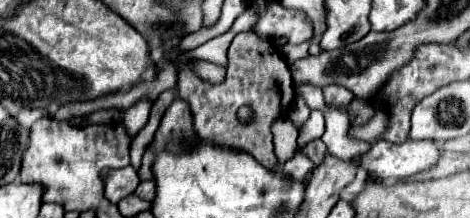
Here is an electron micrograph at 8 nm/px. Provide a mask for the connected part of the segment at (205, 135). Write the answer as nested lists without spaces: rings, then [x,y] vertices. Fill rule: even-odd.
[[[239,33],[233,39],[233,47],[227,63],[227,79],[221,85],[211,85],[201,81],[193,71],[191,63],[185,65],[179,73],[179,97],[189,101],[193,113],[193,125],[201,139],[241,147],[251,153],[261,165],[271,169],[277,163],[273,153],[273,135],[271,123],[287,113],[287,105],[291,105],[295,97],[293,79],[289,67],[283,57],[279,57],[273,41],[261,39],[255,33]],[[249,105],[253,109],[253,121],[249,125],[241,125],[237,119],[237,109]]]

